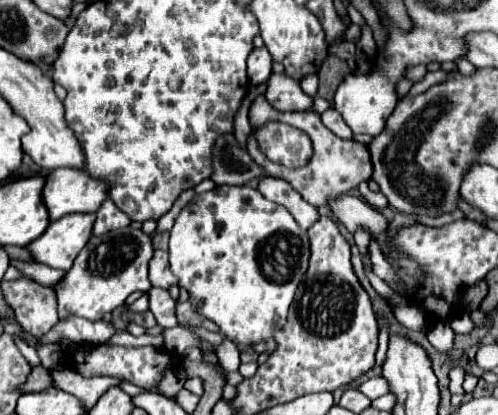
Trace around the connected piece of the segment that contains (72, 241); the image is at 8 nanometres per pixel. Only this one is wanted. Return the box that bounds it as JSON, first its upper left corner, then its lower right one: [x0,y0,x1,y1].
[27,215,95,269]

